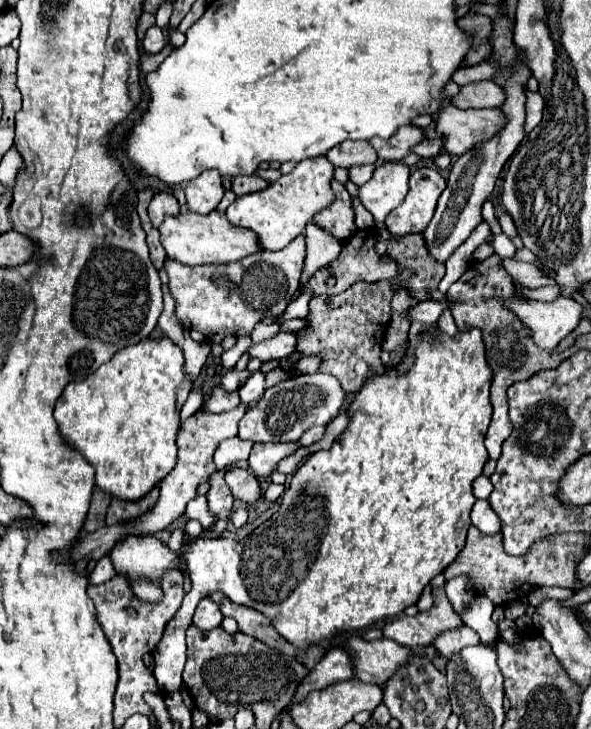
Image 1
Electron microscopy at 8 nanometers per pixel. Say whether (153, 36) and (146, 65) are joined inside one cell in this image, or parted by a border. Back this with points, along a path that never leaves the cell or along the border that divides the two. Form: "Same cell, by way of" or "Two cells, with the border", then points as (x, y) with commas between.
Two cells, with the border (140, 47), (142, 47), (147, 53), (157, 54), (160, 53), (167, 45)

